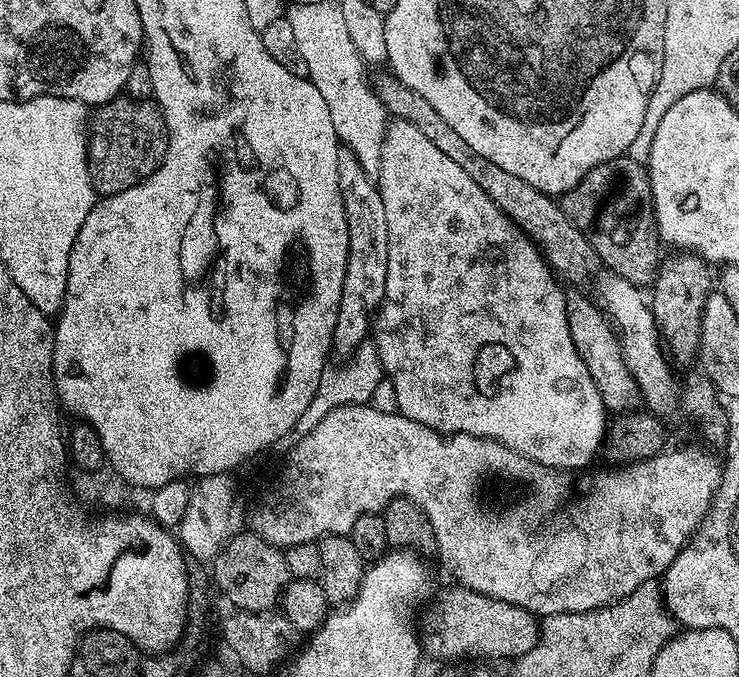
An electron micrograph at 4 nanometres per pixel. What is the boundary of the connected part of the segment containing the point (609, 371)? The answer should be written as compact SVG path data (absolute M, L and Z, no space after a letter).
M572 290L565 295L566 318L570 326L570 334L582 362L590 370L590 374L603 396L604 407L610 412L618 414L629 409L628 400L637 401L639 399L638 386L624 362L617 331L605 313L589 297L588 300L580 293L580 290Z

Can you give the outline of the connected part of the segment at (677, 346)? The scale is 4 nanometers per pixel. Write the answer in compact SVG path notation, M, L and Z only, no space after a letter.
M672 254L661 263L654 283L651 285L650 305L659 339L668 347L667 355L680 364L697 359L700 351L700 323L706 306L706 298L714 288L714 272L708 261L695 254Z

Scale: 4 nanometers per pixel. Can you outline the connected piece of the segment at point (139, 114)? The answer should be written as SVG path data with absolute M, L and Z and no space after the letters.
M117 98L99 105L88 133L88 173L97 193L101 197L113 196L150 178L164 160L168 134L164 115L155 103Z

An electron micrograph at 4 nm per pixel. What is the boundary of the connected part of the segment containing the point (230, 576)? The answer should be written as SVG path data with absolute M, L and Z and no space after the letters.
M247 531L236 532L239 540L233 541L232 547L220 557L219 563L211 567L211 575L215 587L224 591L233 609L268 614L272 607L275 609L279 605L284 587L290 579L286 558L275 544L266 542L255 531Z

